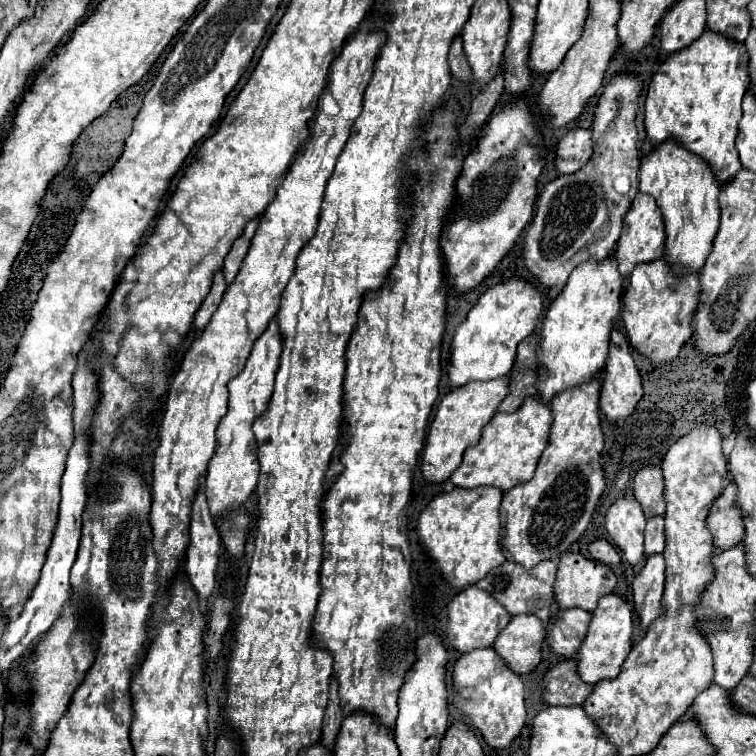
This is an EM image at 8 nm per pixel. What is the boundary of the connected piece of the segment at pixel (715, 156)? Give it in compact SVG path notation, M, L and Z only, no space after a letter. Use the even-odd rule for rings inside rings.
M705 30L703 36L689 48L683 48L667 56L661 68L653 74L645 98L645 132L651 146L657 148L665 140L673 138L685 150L701 156L711 166L717 182L723 184L735 178L735 174L741 170L741 162L735 150L735 138L737 138L737 122L741 118L741 102L749 86L747 62L749 58L743 44L735 44L735 40L729 40L711 30Z

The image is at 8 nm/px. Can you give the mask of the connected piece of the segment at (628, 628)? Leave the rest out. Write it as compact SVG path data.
M607 594L599 600L593 610L593 618L587 628L587 636L581 642L575 660L577 672L587 684L597 684L601 680L611 680L621 672L621 664L631 652L631 636L633 636L633 610L631 606L615 594Z

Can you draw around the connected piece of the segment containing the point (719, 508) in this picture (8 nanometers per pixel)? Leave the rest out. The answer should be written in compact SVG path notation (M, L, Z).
M735 484L725 486L723 494L713 502L707 516L707 528L713 534L713 544L719 550L729 550L743 540L743 518L735 506Z

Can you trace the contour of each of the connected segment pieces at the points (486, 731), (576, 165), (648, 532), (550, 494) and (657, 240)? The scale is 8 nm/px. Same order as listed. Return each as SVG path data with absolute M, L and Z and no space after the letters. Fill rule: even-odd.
M493 648L465 652L453 666L453 704L463 712L475 730L481 732L483 740L491 748L507 748L521 734L525 726L525 702L523 702L523 682L509 670L509 666L499 660Z
M575 128L567 132L567 136L557 144L555 166L559 174L573 174L583 168L593 156L593 140L591 132L583 128Z
M655 516L647 520L645 526L645 556L661 554L665 550L665 534L663 534L663 518Z
M593 378L587 386L577 386L575 390L567 390L567 394L555 396L551 402L551 430L549 430L549 444L543 450L535 476L519 484L503 494L499 506L499 518L503 524L503 550L505 558L521 564L523 568L535 568L543 560L557 560L579 536L587 530L591 522L591 514L599 496L605 490L605 476L599 464L599 456L603 450L603 432L601 432L601 418L599 418L599 380Z
M637 194L627 216L623 218L623 228L625 232L621 232L621 238L617 242L615 248L615 258L619 262L619 274L623 278L627 278L633 268L641 262L653 262L657 258L663 256L663 246L665 246L665 226L663 226L663 218L661 218L661 210L657 208L655 200L647 194Z

